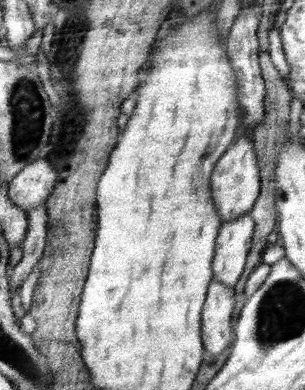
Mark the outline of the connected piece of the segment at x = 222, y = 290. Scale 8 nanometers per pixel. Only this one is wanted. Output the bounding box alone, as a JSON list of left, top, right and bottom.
[206,279,236,355]

